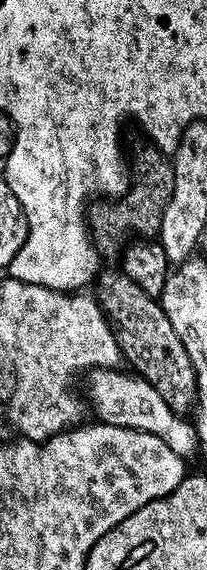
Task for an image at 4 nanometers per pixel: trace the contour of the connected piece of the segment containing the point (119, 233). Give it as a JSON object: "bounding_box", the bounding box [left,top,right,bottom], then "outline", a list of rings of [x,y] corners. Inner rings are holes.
{"bounding_box":[87,145,174,260],"outline":[[[145,145],[131,159],[129,190],[116,201],[97,201],[88,208],[87,226],[96,254],[100,258],[102,255],[105,259],[116,260],[134,237],[157,237],[163,222],[163,211],[171,198],[174,184],[172,162],[156,147]]]}

